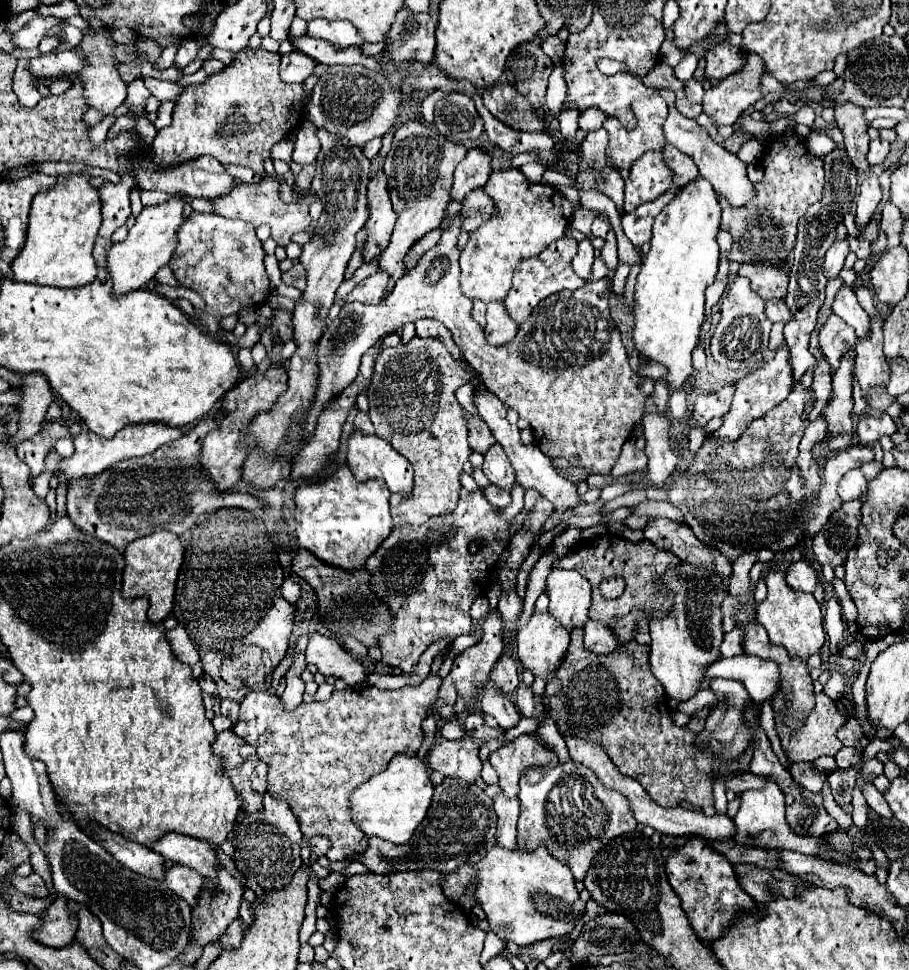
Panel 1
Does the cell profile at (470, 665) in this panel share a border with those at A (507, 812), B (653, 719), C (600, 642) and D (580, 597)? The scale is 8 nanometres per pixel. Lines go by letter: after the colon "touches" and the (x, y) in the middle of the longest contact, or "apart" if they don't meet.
A: apart
B: apart
C: apart
D: apart

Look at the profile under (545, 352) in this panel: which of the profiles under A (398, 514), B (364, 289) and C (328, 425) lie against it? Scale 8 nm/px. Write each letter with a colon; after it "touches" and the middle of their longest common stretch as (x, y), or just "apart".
A: touches (470, 366)
B: touches (365, 303)
C: touches (337, 396)

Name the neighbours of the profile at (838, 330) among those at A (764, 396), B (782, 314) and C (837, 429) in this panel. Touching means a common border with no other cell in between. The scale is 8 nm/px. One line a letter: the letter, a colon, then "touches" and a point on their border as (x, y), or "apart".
A: apart
B: apart
C: touches (841, 358)

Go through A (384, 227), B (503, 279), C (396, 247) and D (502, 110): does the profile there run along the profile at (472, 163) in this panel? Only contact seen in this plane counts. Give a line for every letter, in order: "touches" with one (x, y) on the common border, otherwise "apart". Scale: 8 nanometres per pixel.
A: apart
B: touches (488, 179)
C: touches (453, 172)
D: apart

